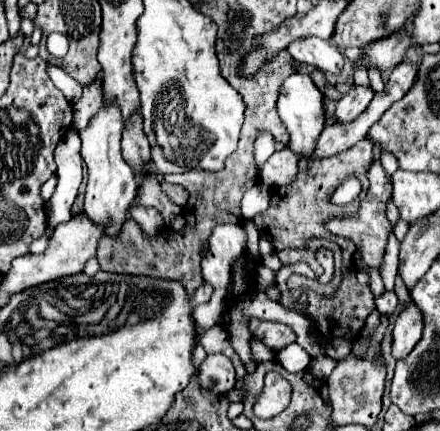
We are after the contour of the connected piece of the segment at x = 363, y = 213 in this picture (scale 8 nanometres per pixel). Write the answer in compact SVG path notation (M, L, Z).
M375 161L369 169L369 191L367 191L367 199L363 199L359 213L353 219L333 219L329 221L329 231L335 235L343 235L349 237L357 243L357 247L361 249L361 257L365 261L367 267L379 269L383 265L383 255L385 255L385 247L387 247L387 239L391 233L391 225L387 221L385 215L385 201L391 197L391 179L385 175L383 165L379 161Z

